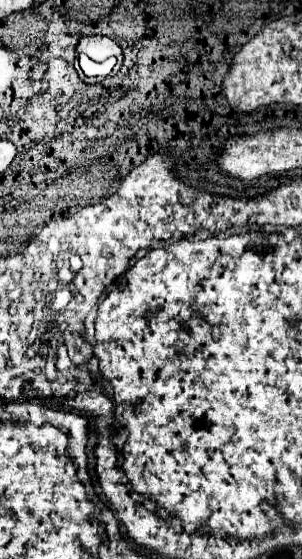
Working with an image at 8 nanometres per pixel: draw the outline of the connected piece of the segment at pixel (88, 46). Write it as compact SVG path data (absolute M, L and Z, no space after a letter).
M103 35L81 37L81 39L79 39L79 45L77 45L77 51L79 51L79 53L89 55L93 61L105 61L105 59L107 59L107 57L111 57L111 55L115 55L119 63L123 61L121 47L119 47L113 39L103 37Z

